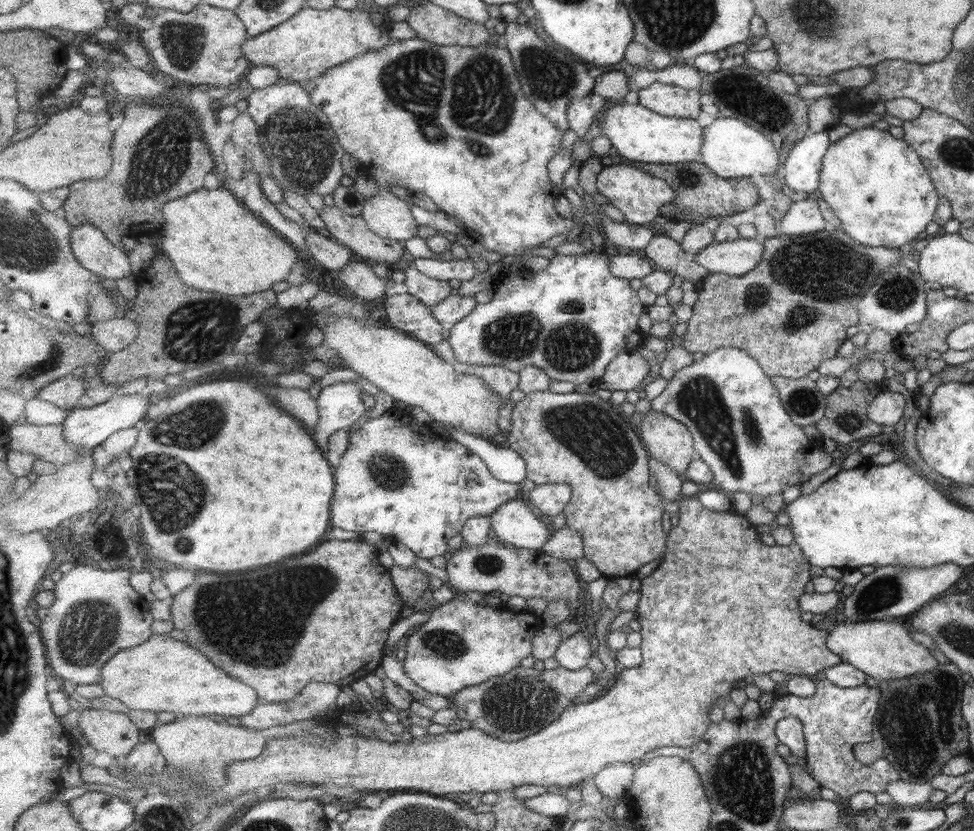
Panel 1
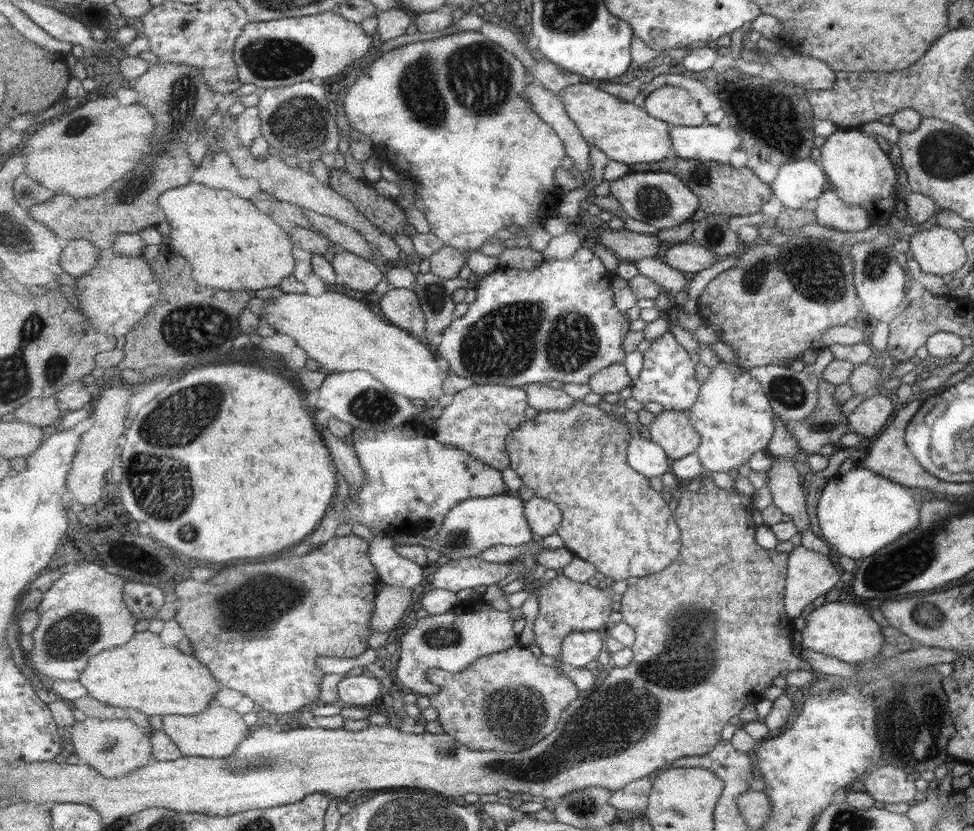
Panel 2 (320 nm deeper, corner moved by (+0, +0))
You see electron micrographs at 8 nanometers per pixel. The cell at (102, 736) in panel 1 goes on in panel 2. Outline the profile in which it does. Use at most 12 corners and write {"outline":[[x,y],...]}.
{"outline":[[86,718],[67,746],[105,778],[155,761],[151,732],[130,718]]}

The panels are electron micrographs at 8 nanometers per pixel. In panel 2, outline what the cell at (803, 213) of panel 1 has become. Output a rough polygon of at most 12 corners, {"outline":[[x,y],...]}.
{"outline":[[833,188],[811,206],[814,223],[851,235],[871,225],[861,208]]}

